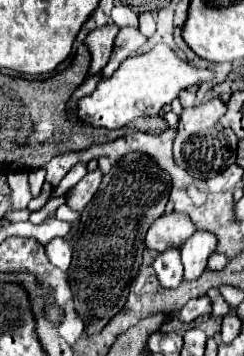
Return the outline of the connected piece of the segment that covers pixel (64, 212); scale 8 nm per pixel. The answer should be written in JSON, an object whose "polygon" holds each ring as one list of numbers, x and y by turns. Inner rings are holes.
{"polygon":[[63,204,56,210,56,217,62,221,66,221,69,223,77,222,80,219,80,213,75,212,67,205]]}

